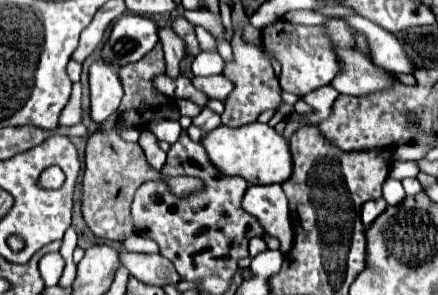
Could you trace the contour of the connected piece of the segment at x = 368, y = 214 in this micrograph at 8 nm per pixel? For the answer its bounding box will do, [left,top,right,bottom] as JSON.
[361,199,387,227]

